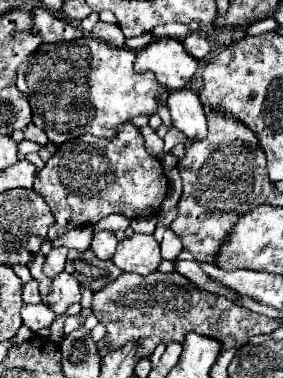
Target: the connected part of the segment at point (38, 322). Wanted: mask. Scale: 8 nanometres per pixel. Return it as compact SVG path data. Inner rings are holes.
M23 303L21 319L31 331L39 331L39 329L49 327L53 323L55 313L51 313L51 309L47 309L47 305L43 305L43 303L39 303L39 305Z

